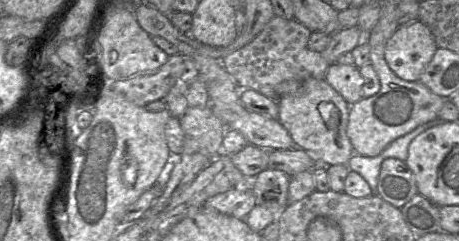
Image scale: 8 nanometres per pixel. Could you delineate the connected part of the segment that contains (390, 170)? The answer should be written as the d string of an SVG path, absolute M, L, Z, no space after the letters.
M386 158L381 164L376 195L400 209L417 193L414 175L406 163Z

